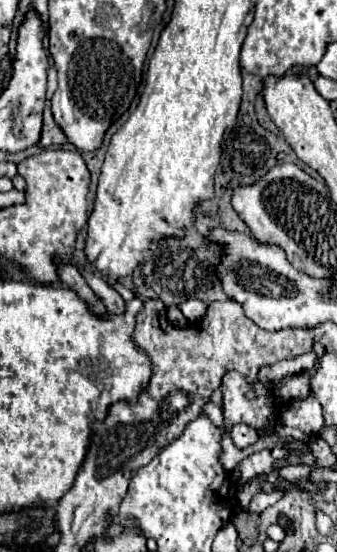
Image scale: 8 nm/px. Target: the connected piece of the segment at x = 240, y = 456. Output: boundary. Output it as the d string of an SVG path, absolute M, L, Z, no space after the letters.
M230 436L222 438L222 466L226 466L226 470L230 472L240 460L244 460L248 456L248 452L242 452L238 448L232 446L232 440Z

